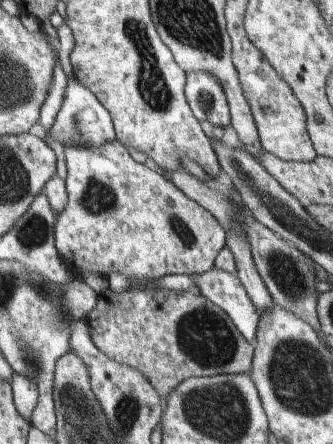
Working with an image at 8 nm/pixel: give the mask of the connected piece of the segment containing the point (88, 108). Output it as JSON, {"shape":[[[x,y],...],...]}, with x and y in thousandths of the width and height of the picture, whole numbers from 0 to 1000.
{"shape":[[[198,162],[198,196],[186,232],[162,264],[156,286],[144,291],[144,302],[117,302],[138,318],[141,313],[171,318],[186,331],[192,327],[234,327],[240,336],[252,331],[300,331],[312,322],[345,315],[345,295],[330,257],[288,227],[279,209],[270,209],[246,187],[234,187],[216,162]]]}

